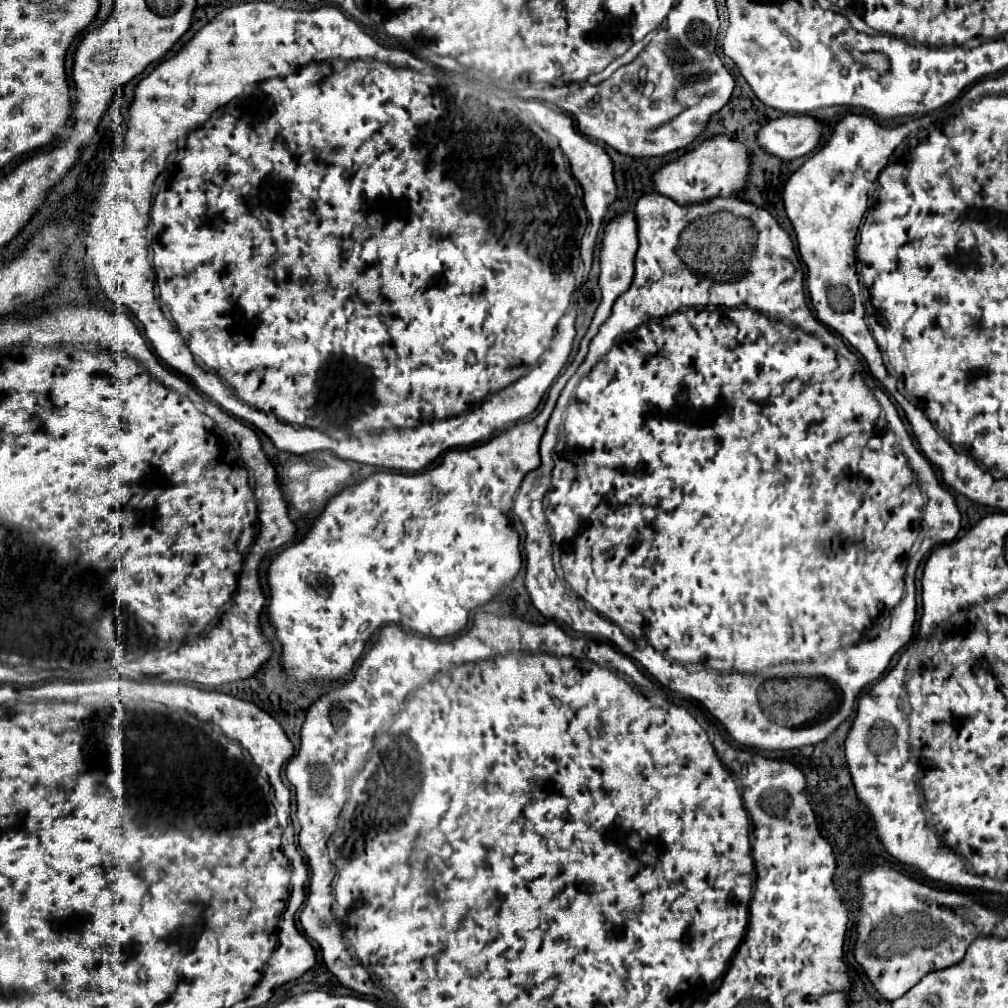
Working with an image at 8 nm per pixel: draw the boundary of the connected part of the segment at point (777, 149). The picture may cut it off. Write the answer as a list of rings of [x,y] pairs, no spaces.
[[[808,114],[782,116],[758,132],[758,142],[766,152],[788,162],[814,152],[820,146],[822,132],[822,122]]]

